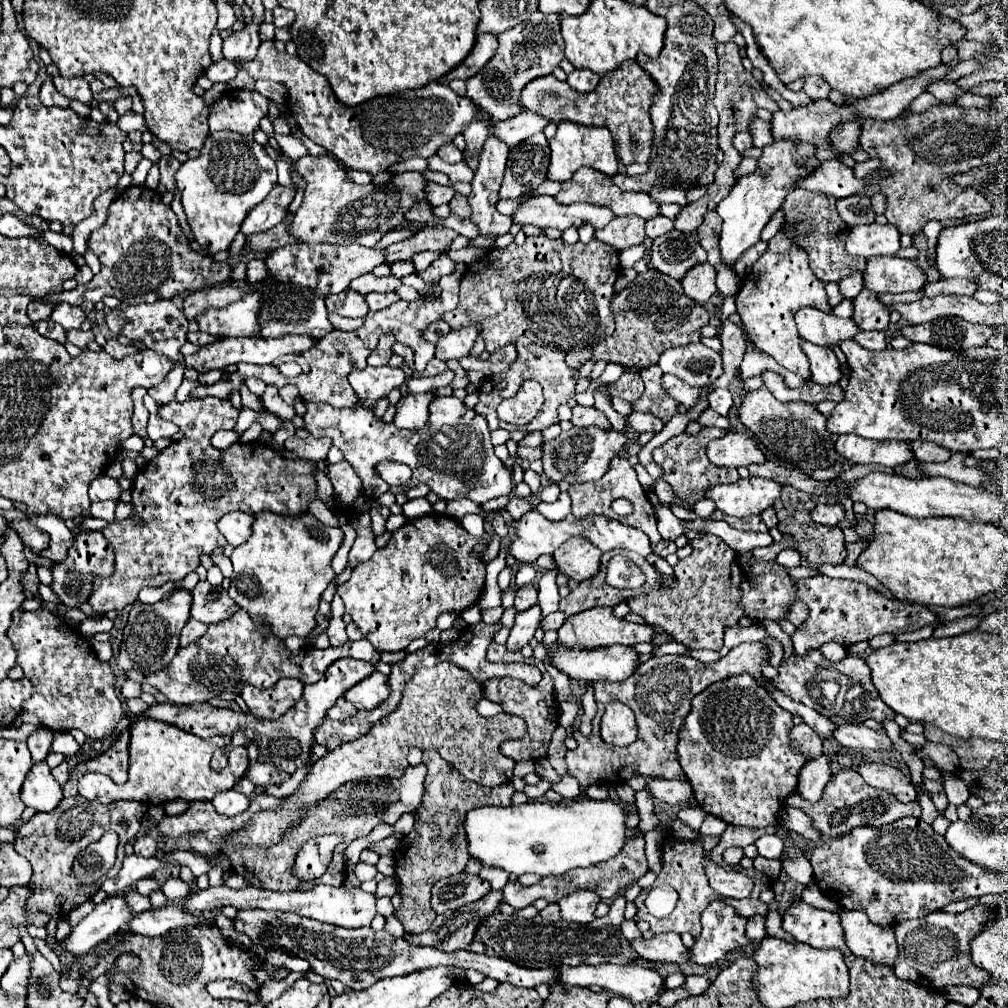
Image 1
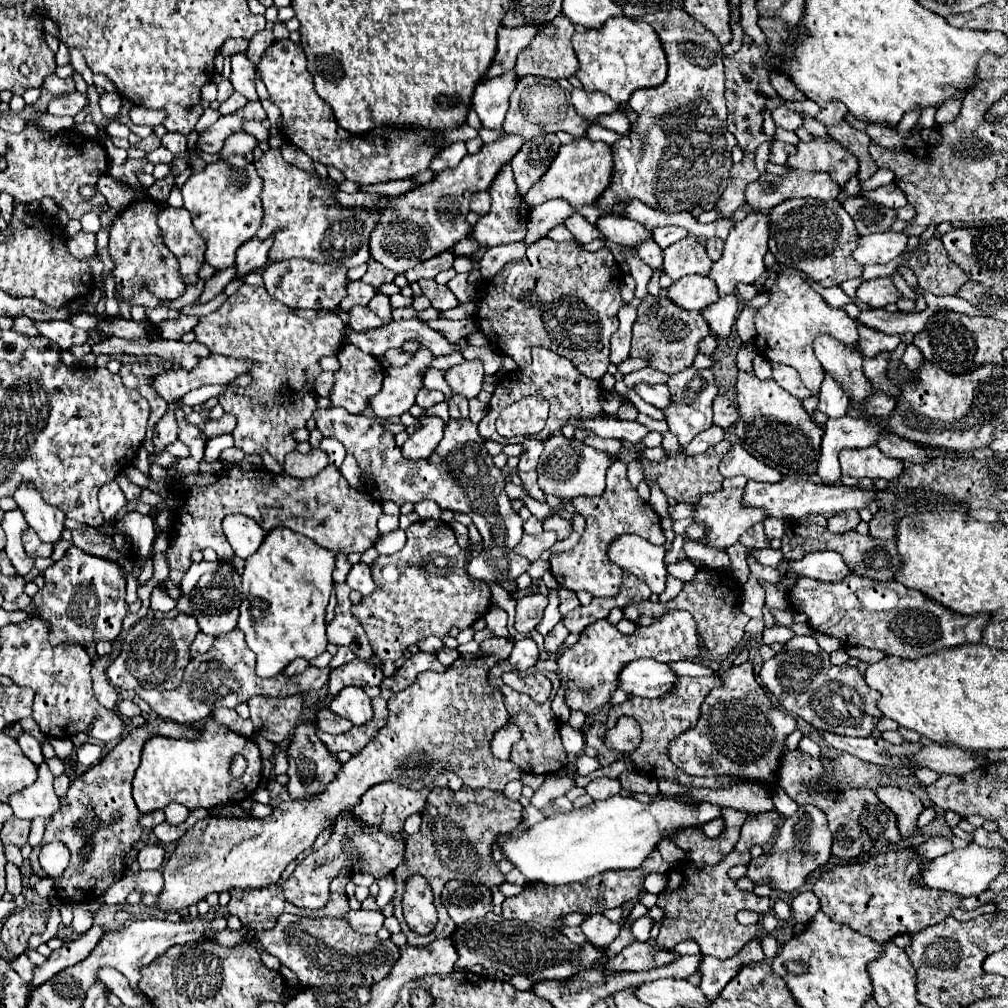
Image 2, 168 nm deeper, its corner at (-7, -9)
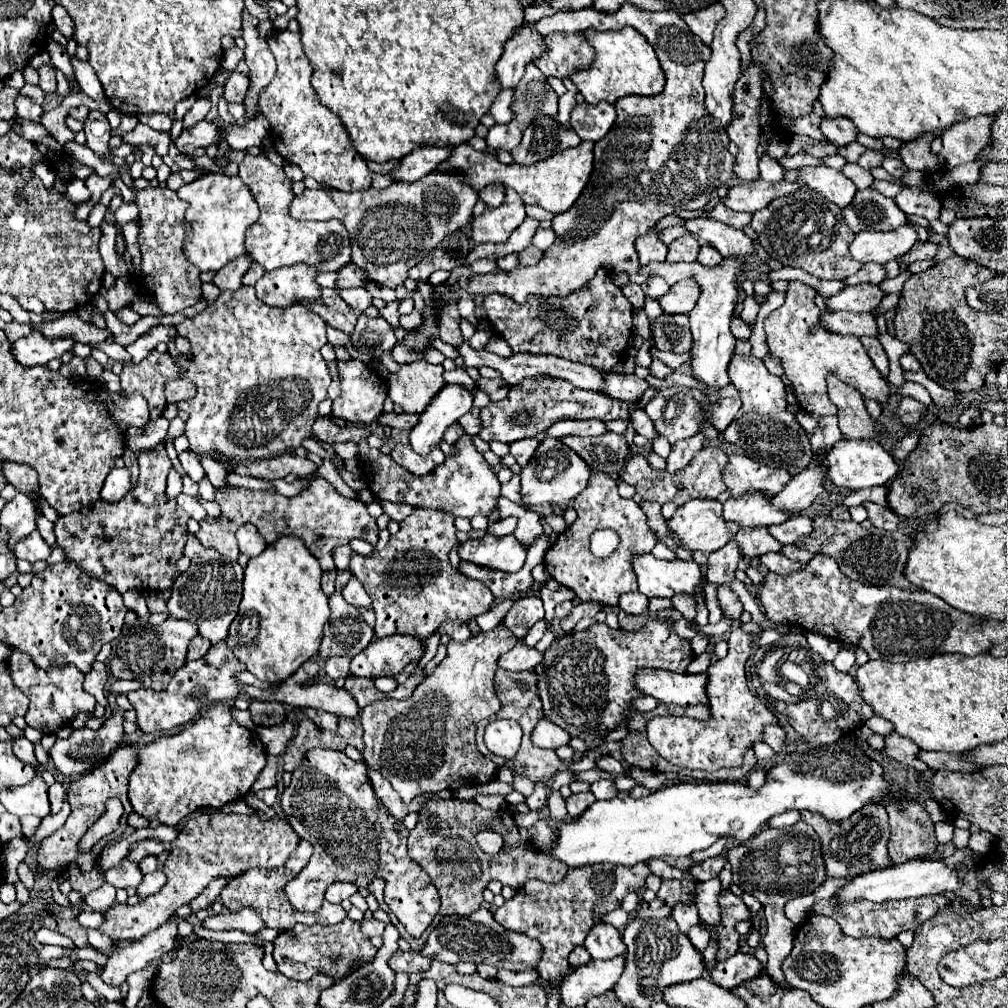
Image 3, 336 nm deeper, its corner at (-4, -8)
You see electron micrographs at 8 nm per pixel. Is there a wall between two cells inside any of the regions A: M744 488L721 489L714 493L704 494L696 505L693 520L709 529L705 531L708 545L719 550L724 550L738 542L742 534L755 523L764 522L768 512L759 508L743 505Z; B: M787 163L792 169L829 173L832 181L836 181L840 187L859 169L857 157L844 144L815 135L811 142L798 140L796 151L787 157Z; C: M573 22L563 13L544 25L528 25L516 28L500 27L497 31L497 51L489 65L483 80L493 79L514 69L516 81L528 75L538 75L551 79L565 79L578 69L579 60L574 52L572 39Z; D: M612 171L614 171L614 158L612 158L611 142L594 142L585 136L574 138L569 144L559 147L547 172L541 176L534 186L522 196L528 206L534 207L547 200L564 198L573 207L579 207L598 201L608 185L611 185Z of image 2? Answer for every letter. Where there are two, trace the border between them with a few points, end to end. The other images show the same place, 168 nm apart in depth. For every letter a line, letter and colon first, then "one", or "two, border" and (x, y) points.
A: one
B: one
C: two, border (539, 26), (537, 33), (530, 40), (529, 44), (517, 55), (514, 68)
D: one

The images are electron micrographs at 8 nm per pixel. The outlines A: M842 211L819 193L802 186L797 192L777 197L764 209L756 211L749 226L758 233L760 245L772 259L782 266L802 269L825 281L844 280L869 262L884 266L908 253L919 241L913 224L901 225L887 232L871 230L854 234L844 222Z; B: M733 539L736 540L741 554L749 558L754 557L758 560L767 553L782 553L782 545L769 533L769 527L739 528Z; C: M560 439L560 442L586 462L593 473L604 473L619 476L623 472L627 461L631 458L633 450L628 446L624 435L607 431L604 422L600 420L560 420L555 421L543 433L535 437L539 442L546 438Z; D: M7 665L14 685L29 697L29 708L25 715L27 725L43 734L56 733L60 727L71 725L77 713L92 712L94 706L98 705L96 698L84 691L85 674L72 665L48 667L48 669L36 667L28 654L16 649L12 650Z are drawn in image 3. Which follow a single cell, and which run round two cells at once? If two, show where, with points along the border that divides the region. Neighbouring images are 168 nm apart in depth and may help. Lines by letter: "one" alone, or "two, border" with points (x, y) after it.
A: two, border (855, 234), (849, 243), (848, 249), (854, 258), (863, 263)
B: one
C: two, border (607, 431), (595, 435), (564, 435), (559, 438)
D: one

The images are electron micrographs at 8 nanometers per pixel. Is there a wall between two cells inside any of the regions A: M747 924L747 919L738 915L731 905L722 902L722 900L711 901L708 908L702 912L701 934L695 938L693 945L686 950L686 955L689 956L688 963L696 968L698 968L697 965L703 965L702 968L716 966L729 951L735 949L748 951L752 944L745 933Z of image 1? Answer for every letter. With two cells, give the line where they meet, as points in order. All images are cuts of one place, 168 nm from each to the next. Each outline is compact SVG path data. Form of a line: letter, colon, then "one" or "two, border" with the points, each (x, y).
A: one

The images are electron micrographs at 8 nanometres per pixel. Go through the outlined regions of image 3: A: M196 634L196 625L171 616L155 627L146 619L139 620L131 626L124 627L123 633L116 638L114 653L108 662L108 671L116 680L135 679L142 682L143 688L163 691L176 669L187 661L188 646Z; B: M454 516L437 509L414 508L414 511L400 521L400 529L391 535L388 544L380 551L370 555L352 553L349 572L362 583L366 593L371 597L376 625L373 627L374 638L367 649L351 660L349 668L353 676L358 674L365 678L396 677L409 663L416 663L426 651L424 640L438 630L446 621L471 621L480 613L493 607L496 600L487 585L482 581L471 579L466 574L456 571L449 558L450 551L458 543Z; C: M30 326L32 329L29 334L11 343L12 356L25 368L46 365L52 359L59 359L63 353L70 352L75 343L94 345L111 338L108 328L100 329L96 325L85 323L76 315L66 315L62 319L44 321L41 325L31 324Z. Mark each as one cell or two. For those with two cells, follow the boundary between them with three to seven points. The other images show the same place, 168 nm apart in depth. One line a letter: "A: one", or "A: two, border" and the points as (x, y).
A: one
B: two, border (375, 636), (382, 637), (403, 633), (405, 635), (416, 635), (423, 640)
C: two, border (32, 329), (38, 329), (47, 337), (67, 337), (75, 342)

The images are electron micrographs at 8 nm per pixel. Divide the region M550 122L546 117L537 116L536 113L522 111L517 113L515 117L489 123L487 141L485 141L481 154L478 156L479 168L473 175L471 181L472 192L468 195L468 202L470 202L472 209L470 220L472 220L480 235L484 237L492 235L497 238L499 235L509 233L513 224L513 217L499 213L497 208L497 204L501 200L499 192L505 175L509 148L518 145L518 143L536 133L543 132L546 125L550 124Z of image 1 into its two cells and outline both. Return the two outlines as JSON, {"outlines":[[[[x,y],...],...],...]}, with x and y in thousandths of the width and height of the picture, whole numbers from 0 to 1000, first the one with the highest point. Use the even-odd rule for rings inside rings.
{"outlines":[[[[518,110],[513,112],[511,116],[488,121],[489,135],[507,147],[524,138],[524,136],[539,131],[546,121],[542,116],[533,115],[532,112]]],[[[485,122],[485,133],[483,140],[479,144],[477,153],[475,153],[475,167],[469,174],[467,180],[467,191],[464,193],[464,200],[466,200],[468,211],[466,218],[473,226],[473,230],[480,235],[495,235],[495,233],[501,233],[505,231],[506,225],[509,222],[509,215],[495,211],[493,206],[494,200],[496,200],[496,186],[499,180],[503,158],[505,154],[505,147],[500,141],[493,139],[492,135],[489,135],[489,123]]]]}

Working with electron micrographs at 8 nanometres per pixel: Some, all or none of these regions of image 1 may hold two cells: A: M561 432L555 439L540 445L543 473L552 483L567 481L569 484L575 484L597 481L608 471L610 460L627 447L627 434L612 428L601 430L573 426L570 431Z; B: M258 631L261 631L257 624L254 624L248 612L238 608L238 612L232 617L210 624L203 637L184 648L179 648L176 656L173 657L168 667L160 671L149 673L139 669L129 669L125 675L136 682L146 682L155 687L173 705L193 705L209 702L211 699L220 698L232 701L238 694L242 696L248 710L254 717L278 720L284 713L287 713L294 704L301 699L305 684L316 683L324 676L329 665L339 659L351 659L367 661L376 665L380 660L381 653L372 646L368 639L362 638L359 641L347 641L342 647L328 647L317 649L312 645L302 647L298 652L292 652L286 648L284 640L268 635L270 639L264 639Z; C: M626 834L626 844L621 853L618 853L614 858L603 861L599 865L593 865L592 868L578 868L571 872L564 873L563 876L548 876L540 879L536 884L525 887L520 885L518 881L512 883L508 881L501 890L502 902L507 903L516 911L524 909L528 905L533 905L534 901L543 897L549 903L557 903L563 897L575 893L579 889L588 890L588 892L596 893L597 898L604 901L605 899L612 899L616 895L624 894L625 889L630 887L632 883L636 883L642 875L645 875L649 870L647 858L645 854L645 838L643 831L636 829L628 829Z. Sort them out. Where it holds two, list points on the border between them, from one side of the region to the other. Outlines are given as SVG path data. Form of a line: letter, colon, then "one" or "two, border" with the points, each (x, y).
A: one
B: two, border (304, 684), (293, 677), (282, 677), (266, 687), (247, 684), (238, 693)
C: one

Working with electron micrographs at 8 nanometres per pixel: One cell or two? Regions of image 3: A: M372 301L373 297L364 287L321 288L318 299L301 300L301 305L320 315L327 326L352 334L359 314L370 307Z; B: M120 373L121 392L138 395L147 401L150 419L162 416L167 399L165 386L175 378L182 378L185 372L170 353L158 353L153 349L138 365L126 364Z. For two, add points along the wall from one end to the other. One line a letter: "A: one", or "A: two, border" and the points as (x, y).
A: two, border (338, 289), (338, 295), (359, 313)
B: one

